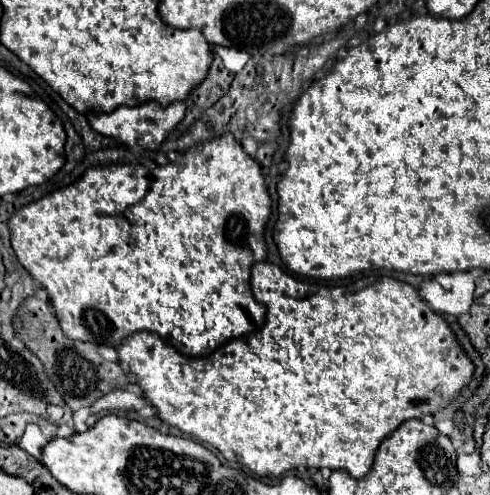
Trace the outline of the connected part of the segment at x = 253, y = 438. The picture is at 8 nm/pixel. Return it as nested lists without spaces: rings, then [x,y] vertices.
[[[255,263],[251,267],[251,291],[257,303],[265,305],[265,323],[259,331],[249,333],[245,337],[231,339],[229,343],[221,345],[207,357],[187,357],[181,355],[173,345],[165,343],[159,335],[149,331],[137,331],[123,339],[123,343],[115,349],[119,355],[119,363],[127,365],[129,373],[137,377],[137,385],[141,387],[143,395],[149,399],[149,403],[157,409],[157,415],[163,423],[169,423],[183,431],[185,435],[191,435],[203,443],[213,445],[221,451],[221,455],[227,461],[237,461],[245,467],[249,467],[259,477],[277,479],[283,475],[283,471],[297,469],[301,465],[309,469],[345,469],[353,477],[363,477],[369,473],[375,453],[379,449],[379,443],[383,437],[387,437],[393,429],[397,429],[407,419],[419,419],[423,413],[435,413],[443,409],[459,391],[471,381],[473,377],[473,363],[467,359],[465,351],[459,347],[453,331],[449,329],[447,321],[431,311],[417,295],[417,289],[409,283],[397,281],[393,277],[363,277],[347,285],[319,285],[309,281],[297,281],[289,273],[285,273],[281,267],[273,263]]]

